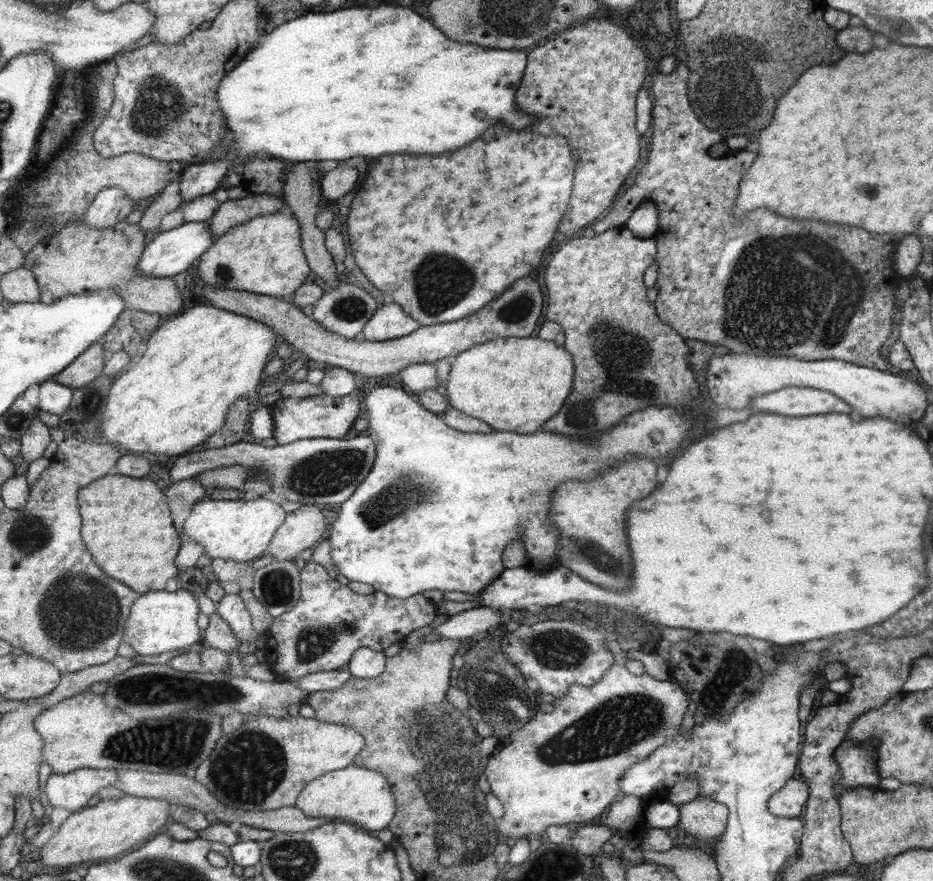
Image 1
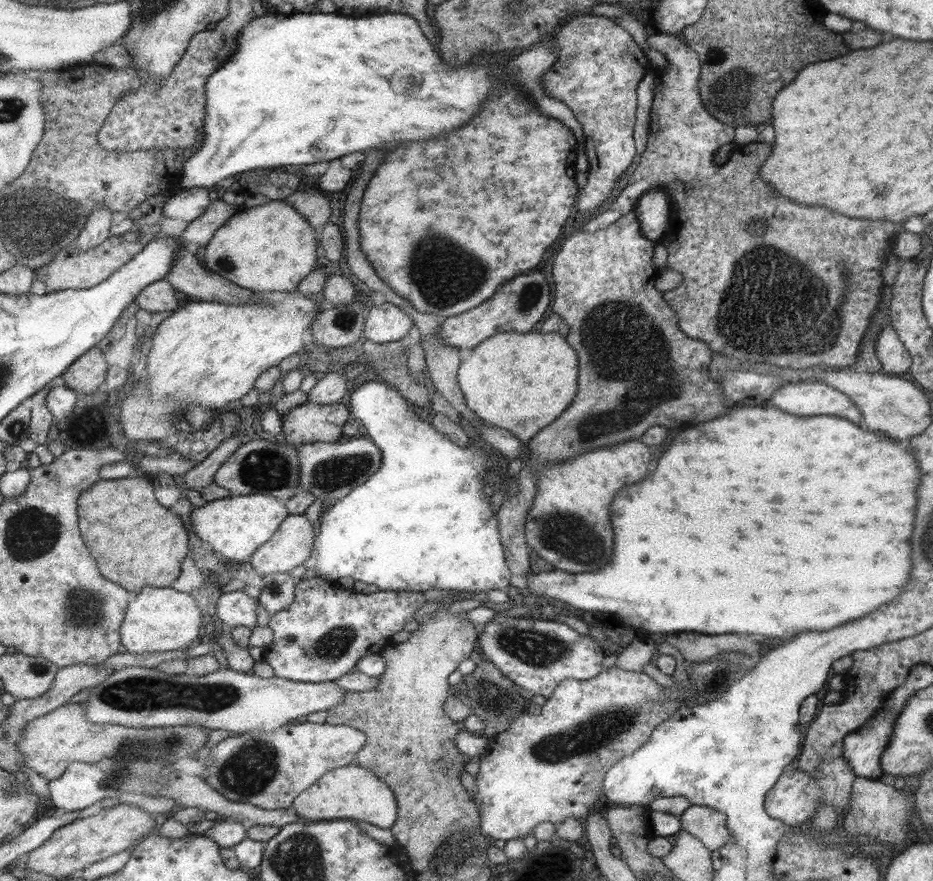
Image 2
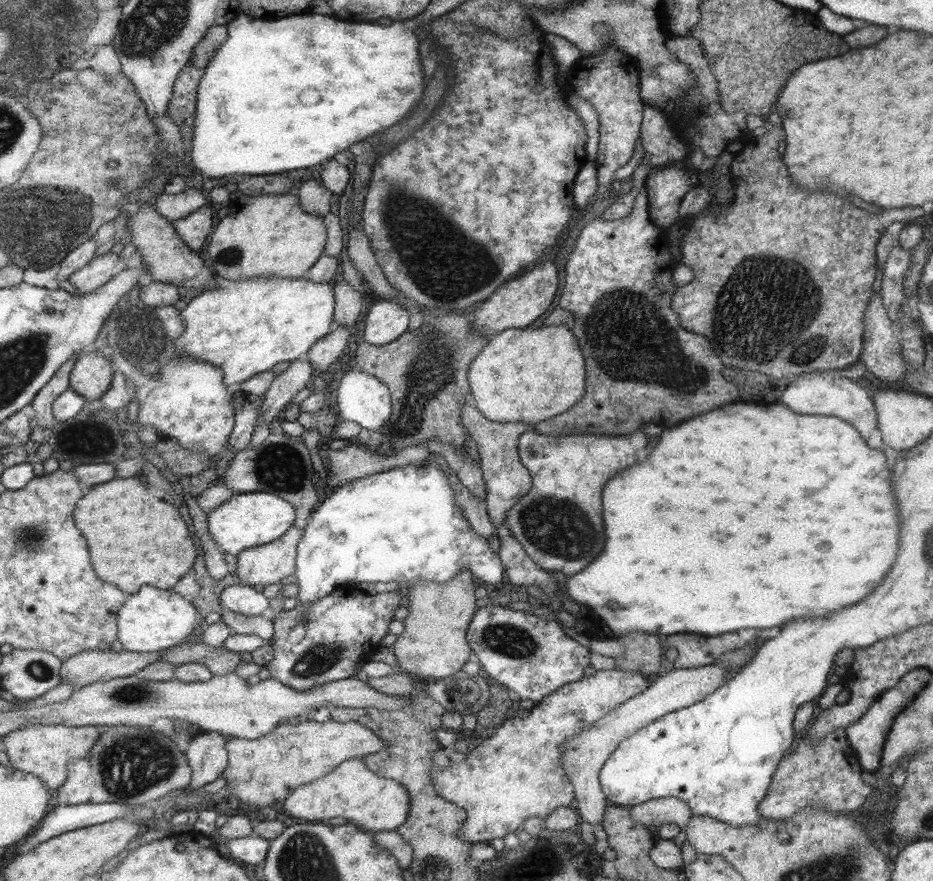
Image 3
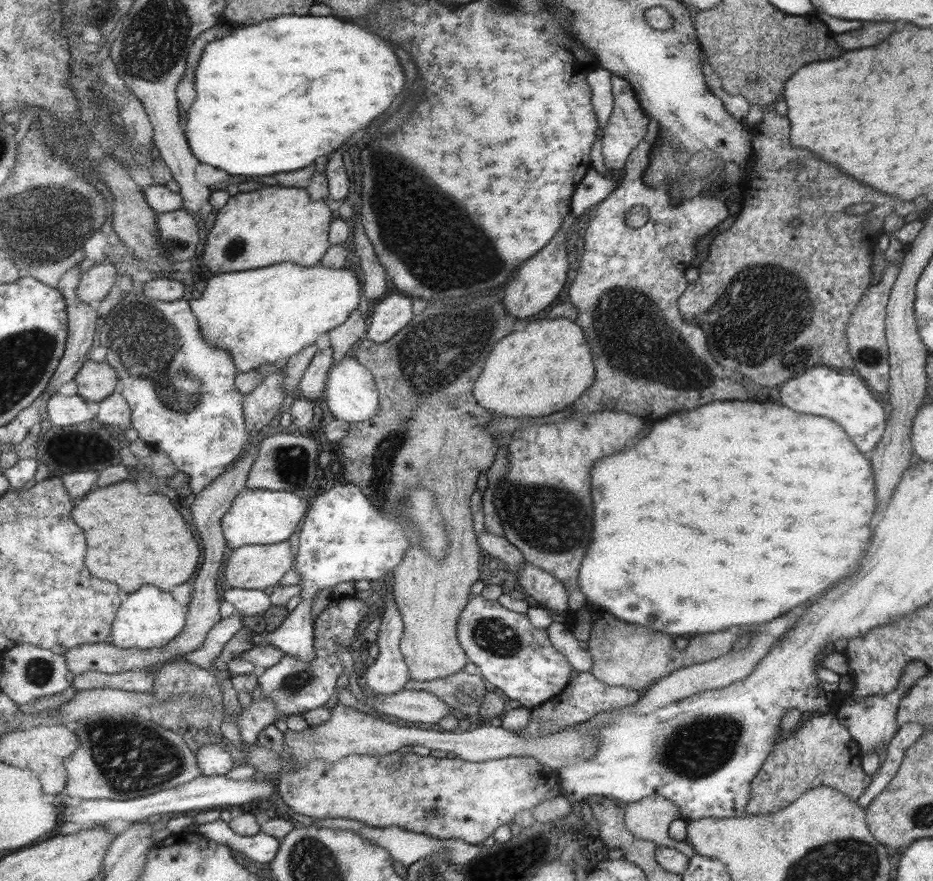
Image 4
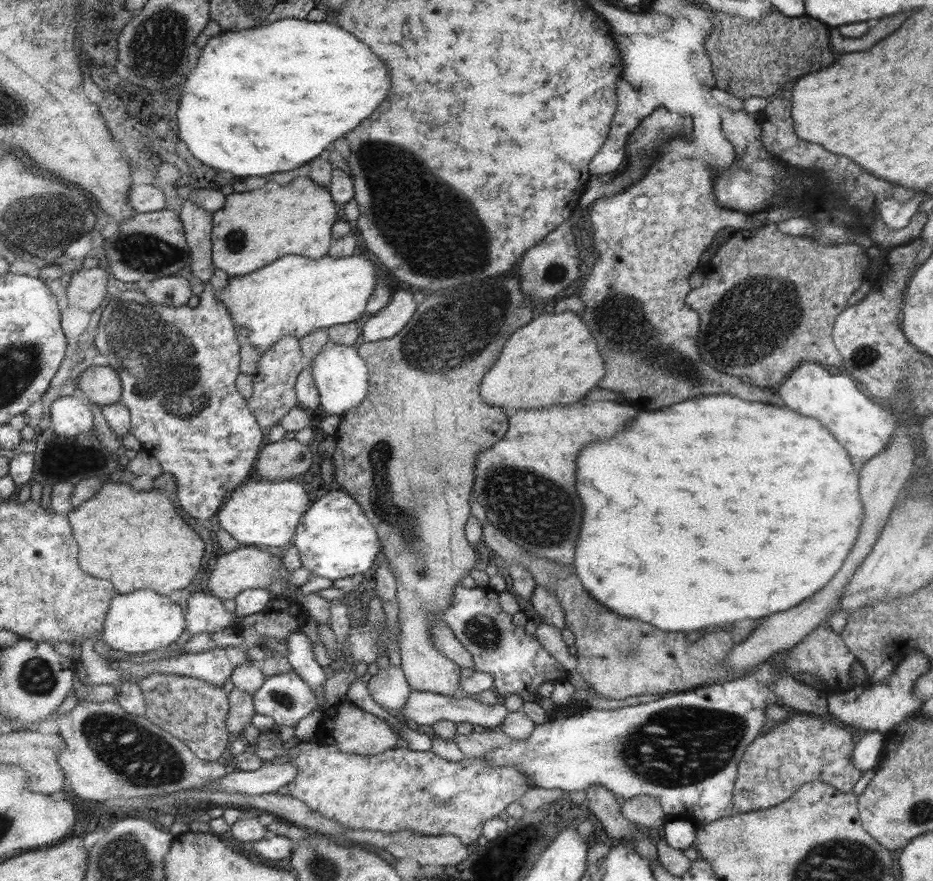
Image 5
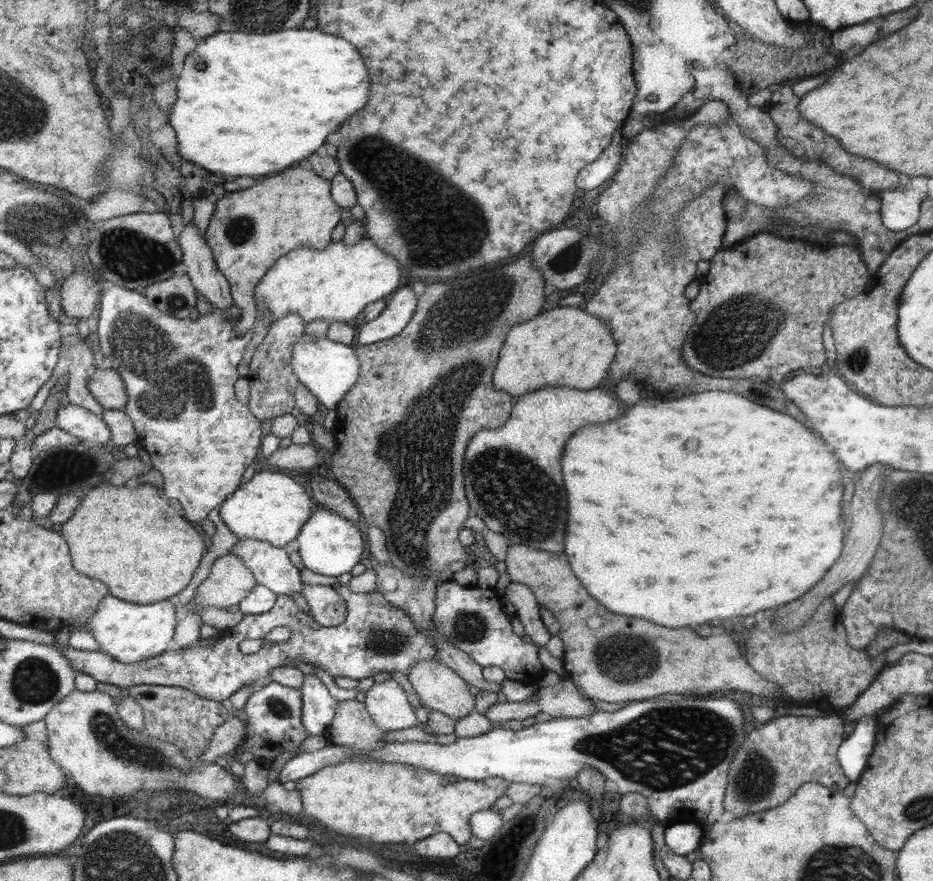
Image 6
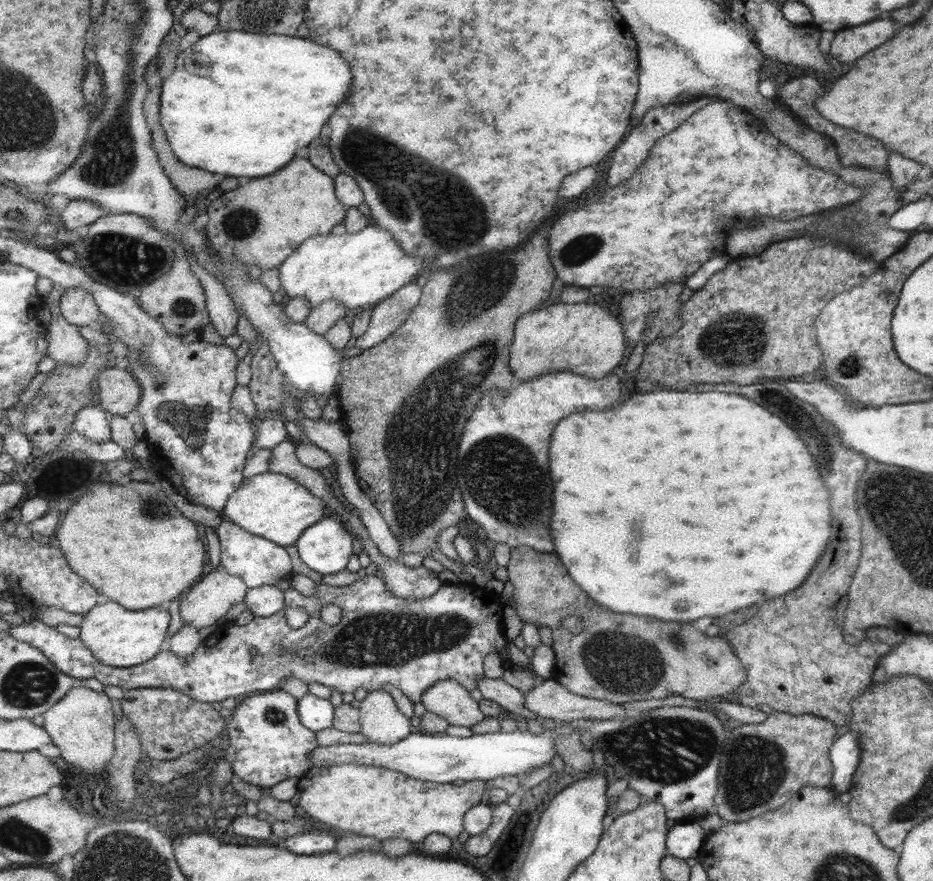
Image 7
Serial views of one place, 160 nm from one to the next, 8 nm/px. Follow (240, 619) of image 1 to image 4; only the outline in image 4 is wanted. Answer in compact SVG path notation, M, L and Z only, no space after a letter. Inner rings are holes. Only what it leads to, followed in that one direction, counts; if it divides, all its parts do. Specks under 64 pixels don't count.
M230 588L223 592L222 600L231 604L234 612L241 616L262 615L270 607L267 594L261 590Z

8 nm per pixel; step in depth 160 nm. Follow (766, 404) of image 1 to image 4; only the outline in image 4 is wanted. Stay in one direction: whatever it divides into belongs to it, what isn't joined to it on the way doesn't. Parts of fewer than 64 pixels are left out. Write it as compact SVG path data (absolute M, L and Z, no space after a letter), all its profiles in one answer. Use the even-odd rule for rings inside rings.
M817 366L801 372L797 377L787 379L780 388L779 400L787 408L793 408L793 412L825 416L829 420L836 421L863 454L875 448L879 442L879 436L884 434L883 408L875 402L875 398L871 398L871 394L867 394L865 384L859 378L855 378L855 375L843 376L829 368Z

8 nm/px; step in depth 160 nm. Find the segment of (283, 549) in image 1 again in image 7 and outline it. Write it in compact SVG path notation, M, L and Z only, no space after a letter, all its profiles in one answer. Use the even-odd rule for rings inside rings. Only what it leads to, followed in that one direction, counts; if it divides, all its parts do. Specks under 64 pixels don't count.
M221 565L217 566L201 581L197 581L185 597L179 600L179 616L183 620L183 626L193 626L199 630L217 624L217 621L229 611L231 606L244 602L247 590L247 586L239 576L232 576L232 573L226 573Z

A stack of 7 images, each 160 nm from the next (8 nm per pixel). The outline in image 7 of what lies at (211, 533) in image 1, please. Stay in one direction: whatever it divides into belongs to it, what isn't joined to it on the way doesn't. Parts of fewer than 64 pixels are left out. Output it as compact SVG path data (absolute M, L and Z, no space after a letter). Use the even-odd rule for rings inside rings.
M275 473L256 474L247 478L229 495L221 514L225 514L241 530L260 536L279 546L291 546L301 534L323 518L325 504L303 485L288 476Z

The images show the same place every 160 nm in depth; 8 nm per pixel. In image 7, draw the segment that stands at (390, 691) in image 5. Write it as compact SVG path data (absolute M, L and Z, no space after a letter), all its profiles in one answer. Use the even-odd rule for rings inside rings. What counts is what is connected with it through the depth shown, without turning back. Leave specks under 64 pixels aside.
M383 689L367 692L358 708L361 726L360 733L366 736L367 743L390 745L399 742L399 740L412 732L409 718L406 718L397 710L393 698Z

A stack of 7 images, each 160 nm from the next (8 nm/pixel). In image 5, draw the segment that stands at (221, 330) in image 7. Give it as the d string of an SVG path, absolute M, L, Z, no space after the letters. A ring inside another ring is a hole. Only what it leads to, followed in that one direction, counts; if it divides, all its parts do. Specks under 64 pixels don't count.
M183 199L178 217L183 228L183 238L192 253L190 271L201 282L208 282L215 268L211 259L212 212L203 210L189 199Z

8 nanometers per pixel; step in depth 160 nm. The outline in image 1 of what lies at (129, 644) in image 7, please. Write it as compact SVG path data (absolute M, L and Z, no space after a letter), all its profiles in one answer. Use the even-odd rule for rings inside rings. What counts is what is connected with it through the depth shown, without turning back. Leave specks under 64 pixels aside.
M186 590L175 592L156 591L147 592L137 598L133 604L131 617L125 628L124 642L131 644L135 655L151 656L173 650L184 650L197 640L197 604L195 596Z

